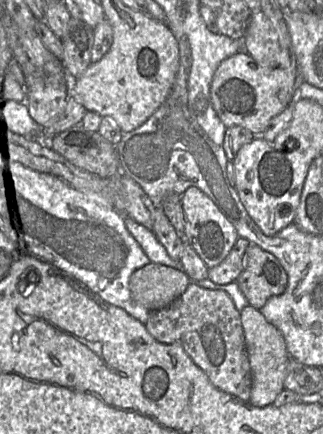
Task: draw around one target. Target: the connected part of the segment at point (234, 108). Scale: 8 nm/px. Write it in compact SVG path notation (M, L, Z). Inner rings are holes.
M239 52L223 60L216 69L210 85L210 99L226 128L241 126L260 135L272 118L294 102L294 84L282 68L263 67L247 53Z

